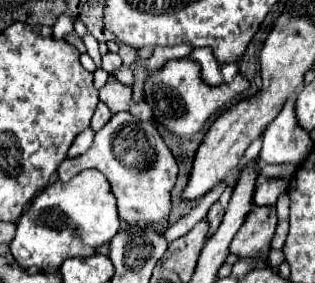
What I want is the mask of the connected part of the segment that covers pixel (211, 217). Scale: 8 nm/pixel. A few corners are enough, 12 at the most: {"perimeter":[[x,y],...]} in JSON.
{"perimeter":[[216,201],[208,211],[210,231],[208,237],[216,233],[222,223],[224,209]]}

